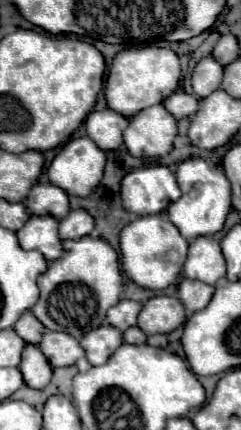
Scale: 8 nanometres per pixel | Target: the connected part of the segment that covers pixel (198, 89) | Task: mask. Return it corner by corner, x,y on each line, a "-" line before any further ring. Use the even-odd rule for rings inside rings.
212,56
202,58
196,64
194,72
192,72
192,88
194,88
194,94
198,98
206,98
214,90
218,90
220,88
220,82
222,82
222,72
224,72
224,68

